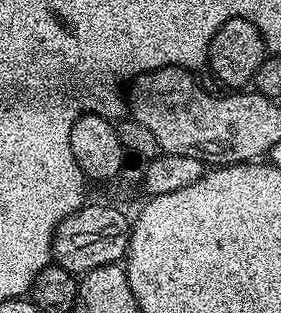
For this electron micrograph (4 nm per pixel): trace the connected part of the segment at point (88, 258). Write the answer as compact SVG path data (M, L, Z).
M84 204L74 210L55 232L54 265L65 268L70 274L82 276L93 268L122 263L130 235L131 222L117 207Z

